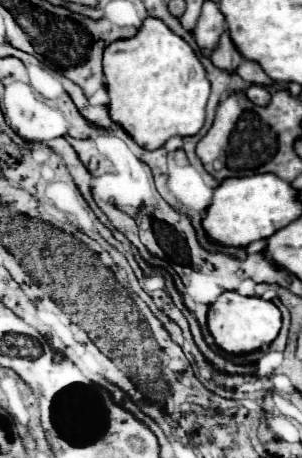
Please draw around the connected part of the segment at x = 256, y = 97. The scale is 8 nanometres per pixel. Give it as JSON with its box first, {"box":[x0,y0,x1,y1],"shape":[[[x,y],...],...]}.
{"box":[245,85,271,105],"shape":[[[251,85],[251,87],[245,91],[245,95],[247,95],[255,105],[267,105],[269,99],[271,99],[269,91],[267,91],[263,85]]]}

